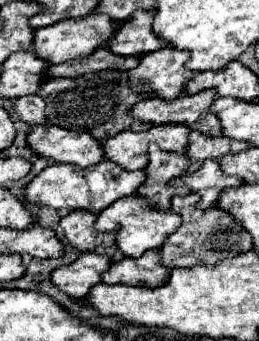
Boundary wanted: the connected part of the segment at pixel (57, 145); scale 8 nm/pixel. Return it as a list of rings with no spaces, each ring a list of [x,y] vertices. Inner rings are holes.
[[[58,125],[32,127],[28,133],[28,143],[38,155],[42,155],[50,161],[56,161],[56,163],[72,163],[72,165],[80,165],[80,167],[90,167],[92,163],[100,163],[104,159],[102,143],[98,143],[94,137],[86,135],[86,131],[68,131]]]

